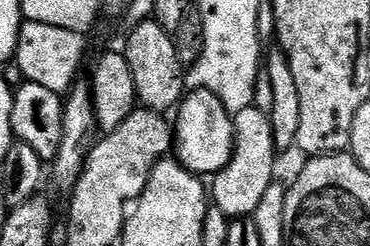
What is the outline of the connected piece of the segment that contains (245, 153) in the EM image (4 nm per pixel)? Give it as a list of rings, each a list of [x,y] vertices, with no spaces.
[[[252,105],[233,115],[233,156],[211,183],[211,199],[215,206],[230,217],[249,217],[259,209],[263,193],[275,181],[273,166],[277,163],[279,146],[273,136],[272,121],[261,107]]]

